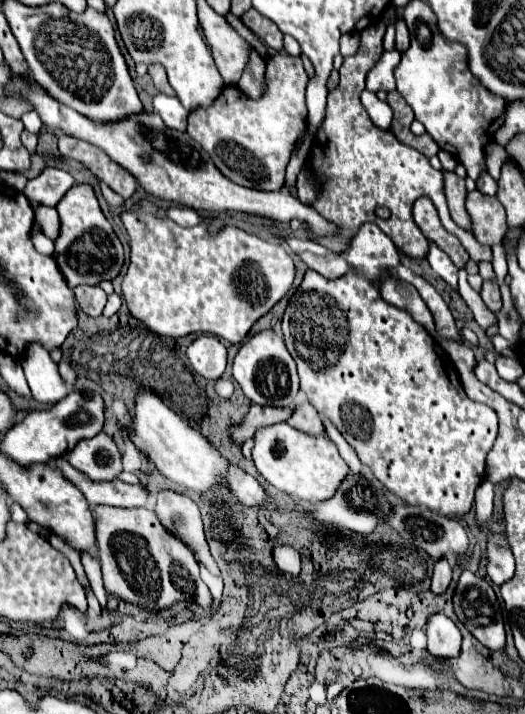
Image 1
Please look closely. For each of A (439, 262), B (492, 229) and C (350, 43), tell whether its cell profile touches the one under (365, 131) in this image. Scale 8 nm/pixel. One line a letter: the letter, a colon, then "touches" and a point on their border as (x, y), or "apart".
A: touches (427, 248)
B: touches (478, 240)
C: touches (358, 47)

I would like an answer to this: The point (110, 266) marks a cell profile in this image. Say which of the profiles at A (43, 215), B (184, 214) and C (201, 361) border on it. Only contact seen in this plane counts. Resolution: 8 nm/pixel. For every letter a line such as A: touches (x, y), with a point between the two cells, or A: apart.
A: touches (59, 222)
B: apart
C: apart

